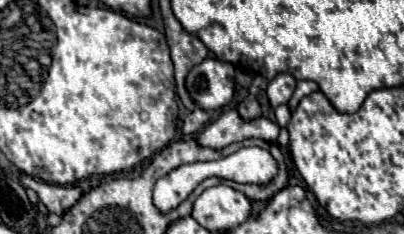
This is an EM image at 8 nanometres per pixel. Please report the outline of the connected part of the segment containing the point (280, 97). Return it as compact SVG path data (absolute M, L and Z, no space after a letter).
M278 74L278 76L268 84L268 90L266 90L272 108L276 108L276 106L280 106L280 104L286 104L286 102L290 100L294 88L296 88L296 80L294 80L292 74Z

